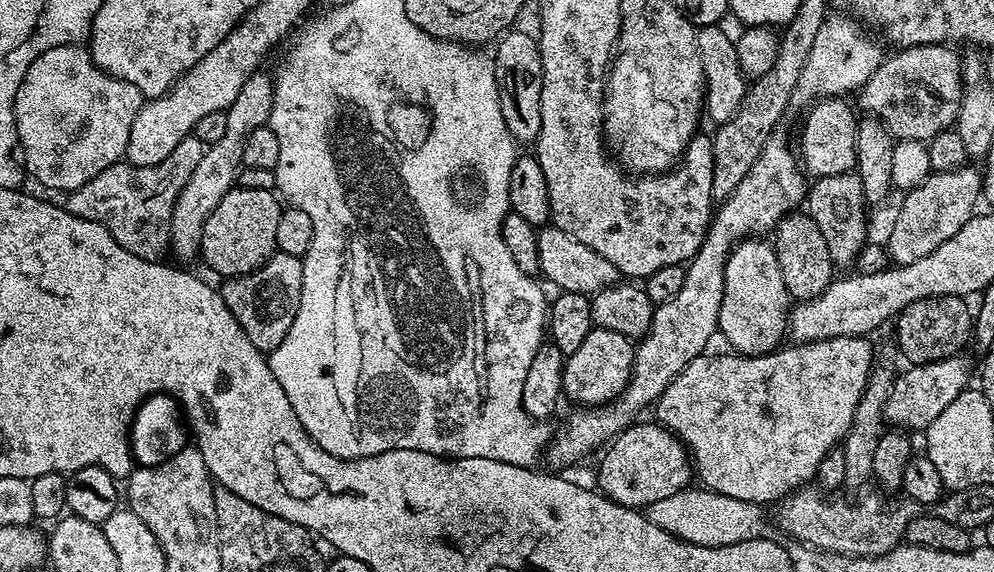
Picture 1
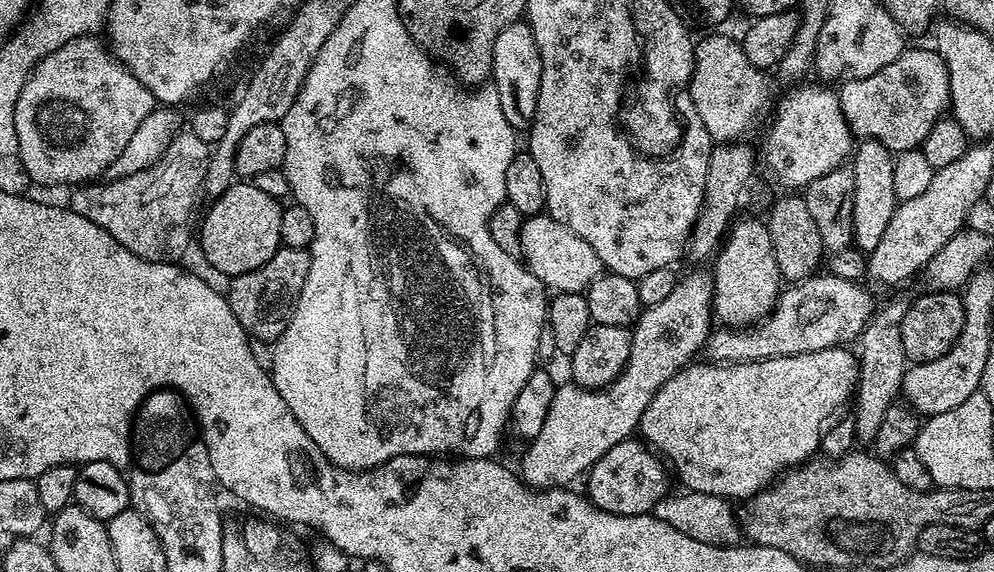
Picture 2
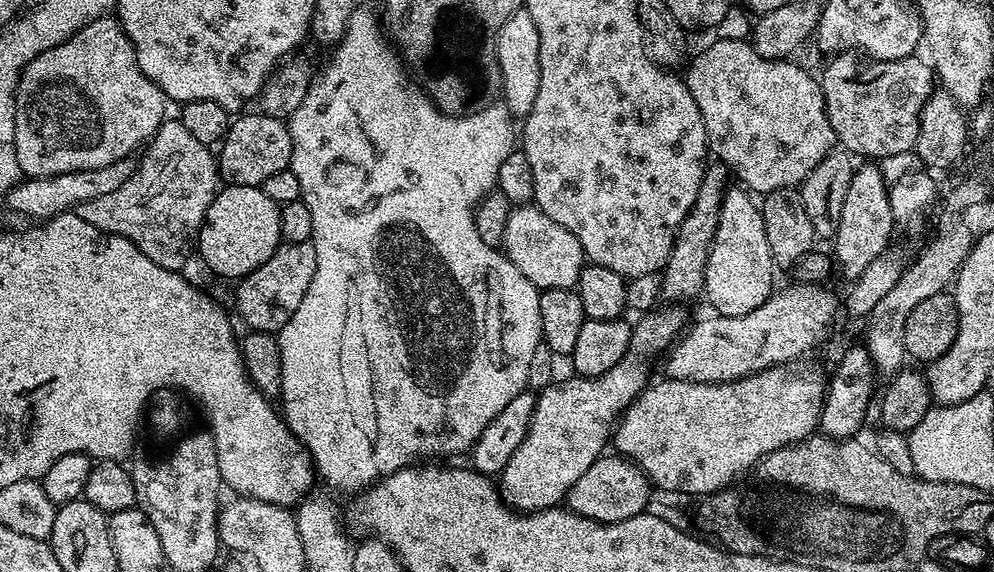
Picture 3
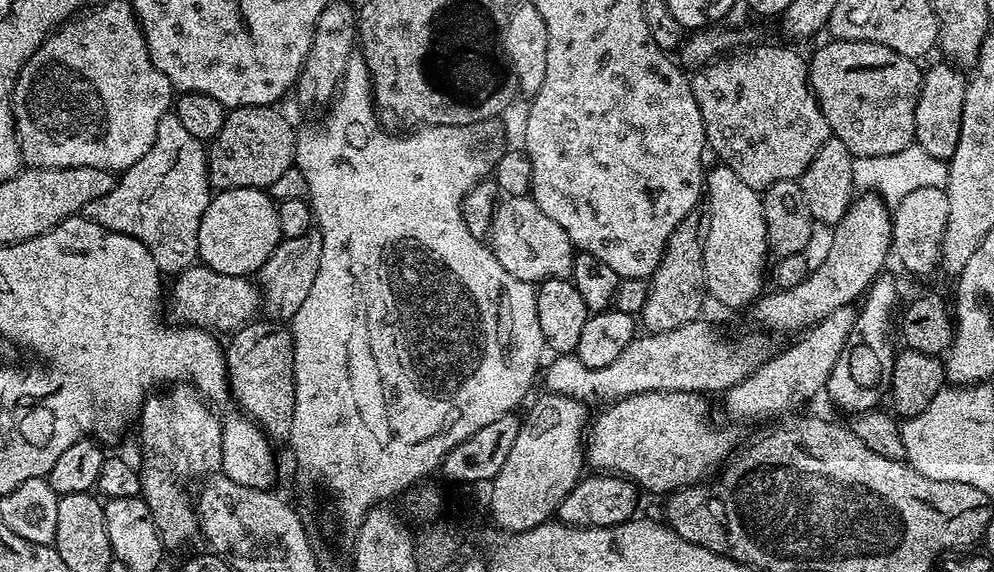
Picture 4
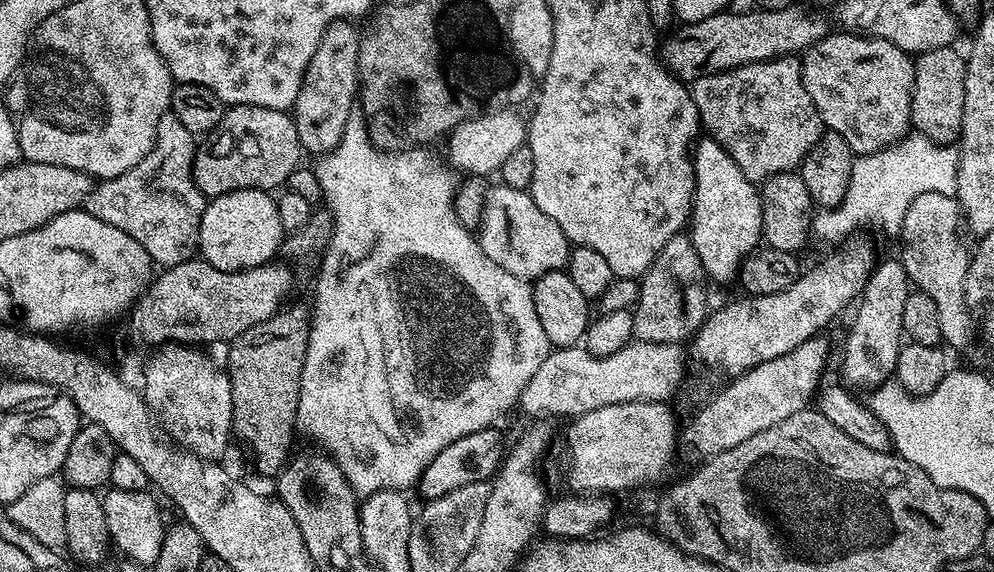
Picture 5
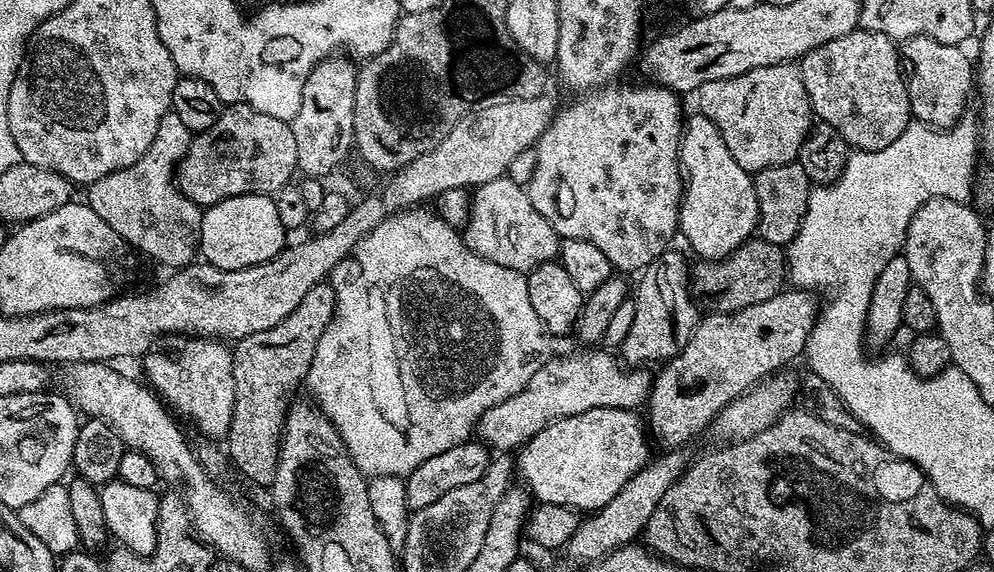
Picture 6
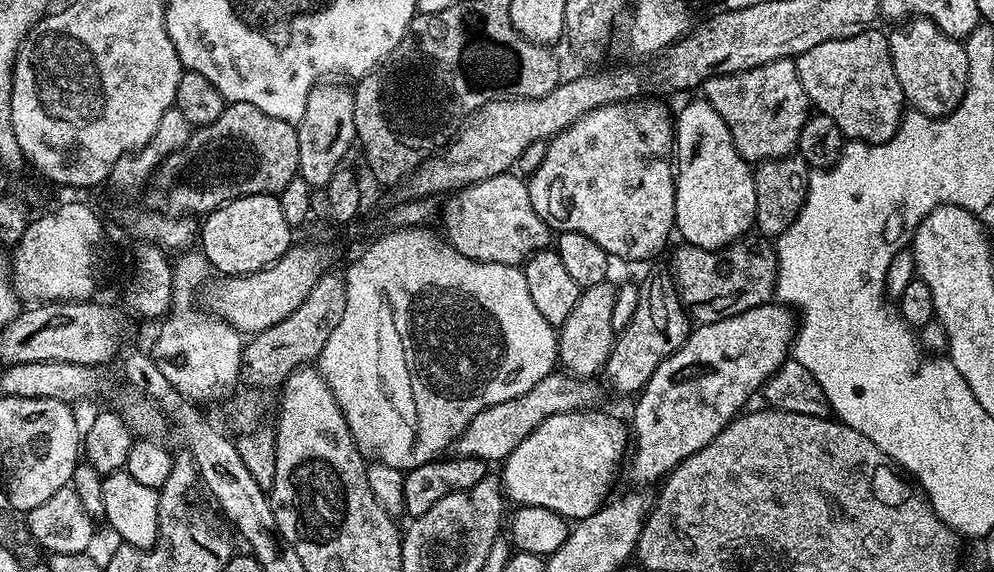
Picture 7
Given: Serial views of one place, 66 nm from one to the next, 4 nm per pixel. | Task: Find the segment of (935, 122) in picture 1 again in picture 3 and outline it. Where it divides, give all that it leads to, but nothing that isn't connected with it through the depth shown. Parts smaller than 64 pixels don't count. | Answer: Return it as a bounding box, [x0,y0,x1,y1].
[818,52,934,158]

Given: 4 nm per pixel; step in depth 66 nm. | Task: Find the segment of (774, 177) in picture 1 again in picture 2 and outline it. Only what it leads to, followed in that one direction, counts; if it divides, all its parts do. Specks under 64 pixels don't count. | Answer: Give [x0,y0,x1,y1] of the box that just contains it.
[518,272,714,488]

